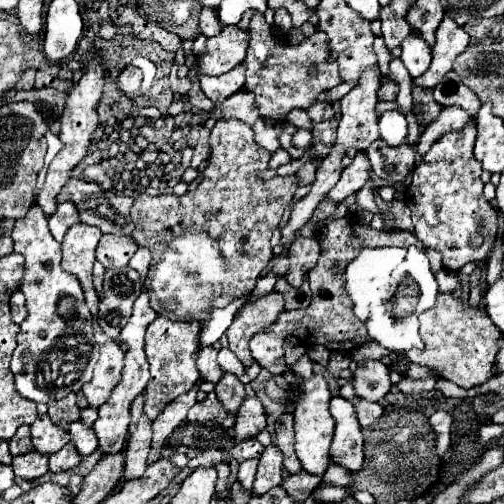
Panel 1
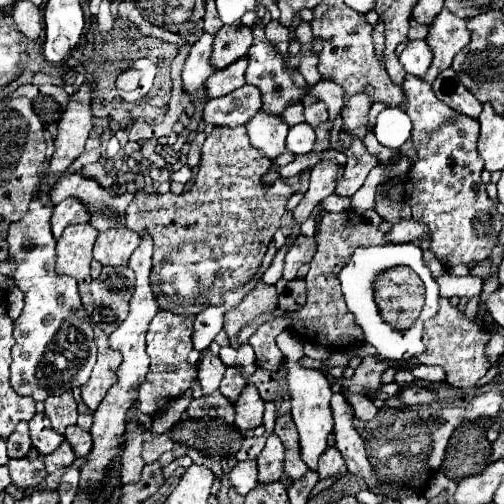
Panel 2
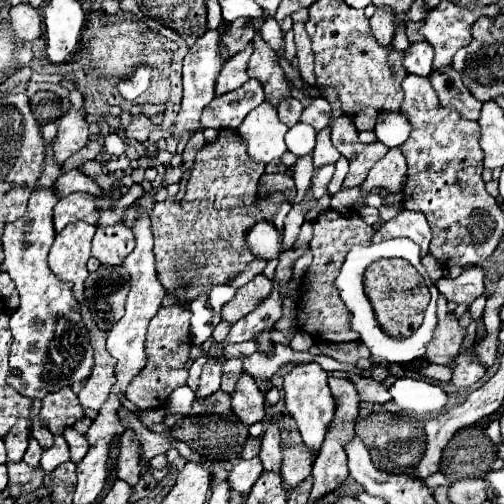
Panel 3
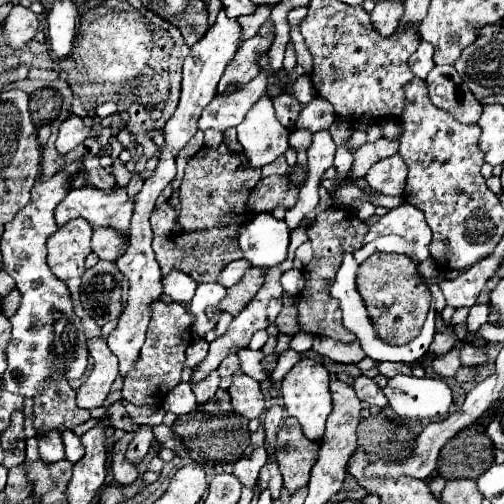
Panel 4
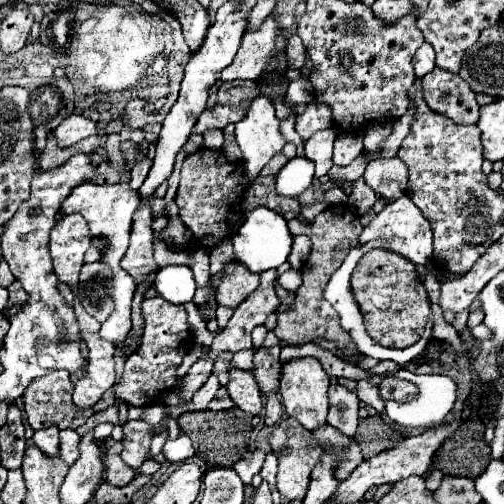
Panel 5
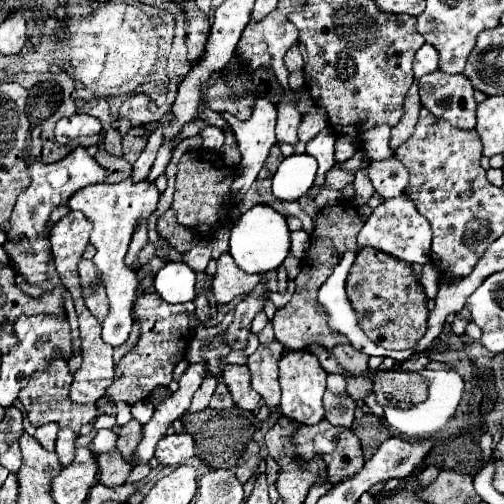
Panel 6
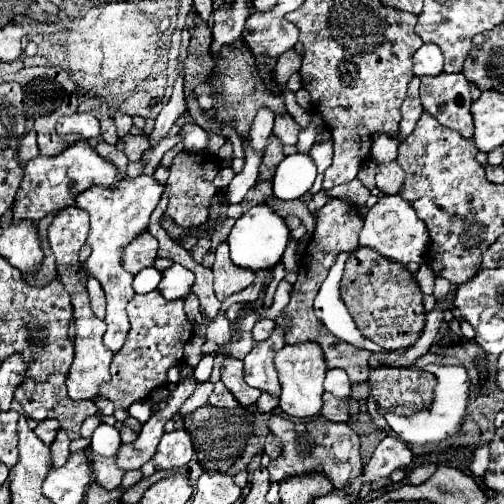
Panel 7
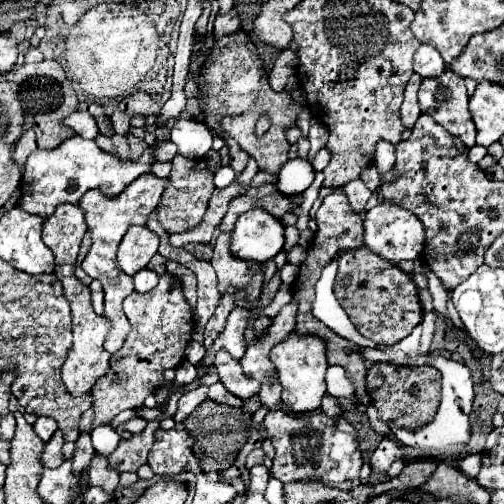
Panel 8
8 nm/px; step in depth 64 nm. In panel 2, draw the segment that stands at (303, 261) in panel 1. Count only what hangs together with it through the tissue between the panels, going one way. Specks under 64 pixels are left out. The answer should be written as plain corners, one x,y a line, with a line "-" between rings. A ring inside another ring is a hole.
298,236
296,242
292,244
292,248
288,250
286,258
284,258
284,270
282,270
282,276
286,280
294,280
296,278
296,272
298,272
298,266
304,264
304,262
310,262
312,256
316,252
316,242
312,238
306,238
306,236

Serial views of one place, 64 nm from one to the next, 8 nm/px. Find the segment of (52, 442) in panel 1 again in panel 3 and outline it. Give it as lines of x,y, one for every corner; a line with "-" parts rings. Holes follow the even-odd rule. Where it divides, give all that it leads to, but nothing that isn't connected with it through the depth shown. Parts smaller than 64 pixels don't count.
34,418
34,422
32,422
32,436
40,442
42,448
52,446
52,434
50,434
50,430
42,424
40,418

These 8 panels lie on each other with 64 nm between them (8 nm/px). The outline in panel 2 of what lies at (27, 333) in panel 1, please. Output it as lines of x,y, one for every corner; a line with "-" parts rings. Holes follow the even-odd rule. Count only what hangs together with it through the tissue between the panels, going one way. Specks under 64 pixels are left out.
34,196
26,216
12,222
6,236
8,258
16,264
12,278
24,292
24,310
14,320
16,344
12,346
10,384
20,396
34,400
46,400
52,394
60,396
86,384
96,362
94,334
86,320
76,280
54,272
56,238
50,230
52,210
52,200
42,202
40,196

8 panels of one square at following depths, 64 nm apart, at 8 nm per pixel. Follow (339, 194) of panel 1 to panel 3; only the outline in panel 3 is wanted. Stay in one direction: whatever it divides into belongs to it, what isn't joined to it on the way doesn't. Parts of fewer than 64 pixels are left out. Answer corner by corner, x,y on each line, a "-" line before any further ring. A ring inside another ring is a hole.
340,116
340,118
334,120
334,124
332,124
332,144
336,146
336,150
340,154
344,154
350,160
350,170
348,170
348,176
346,176
342,188
360,186
364,182
368,170
380,158
384,158
386,152
390,150
380,140
376,140
372,144
362,144
358,140
358,130
354,128
354,124
350,122
348,116

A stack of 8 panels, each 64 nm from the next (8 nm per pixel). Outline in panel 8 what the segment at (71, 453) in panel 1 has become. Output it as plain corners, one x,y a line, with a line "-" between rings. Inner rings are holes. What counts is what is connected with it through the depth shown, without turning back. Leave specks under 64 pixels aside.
40,416
40,418
34,422
34,432
36,432
42,440
48,440
48,438
56,432
56,420
52,420
50,416

